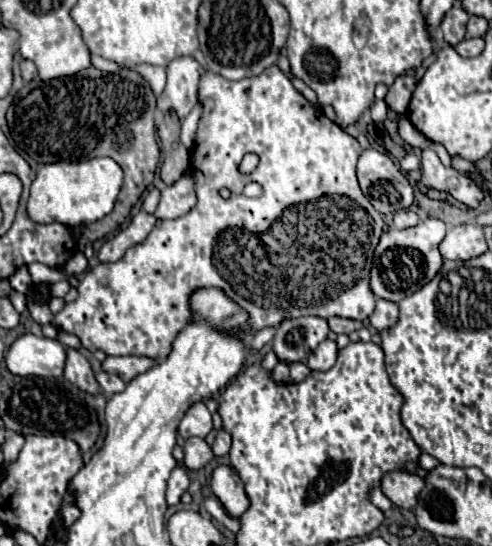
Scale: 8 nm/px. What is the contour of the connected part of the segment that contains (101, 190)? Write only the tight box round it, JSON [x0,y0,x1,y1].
[28,158,122,226]

